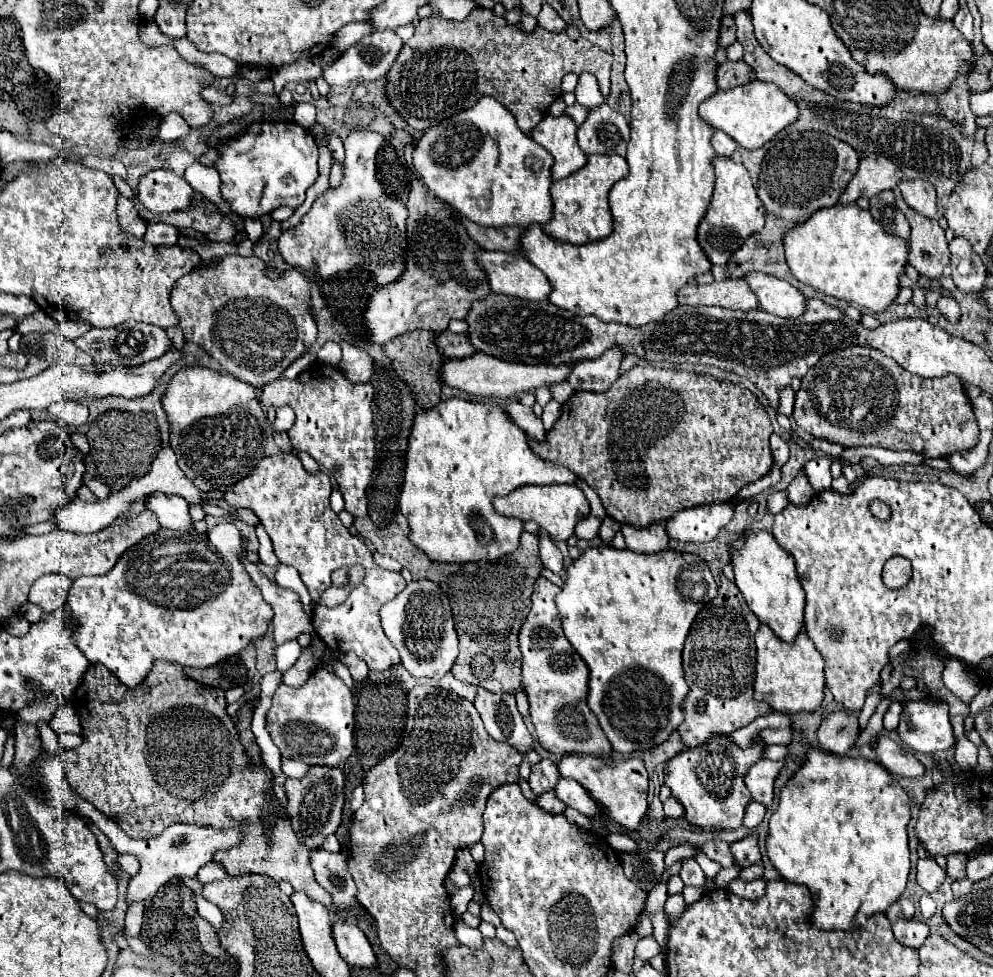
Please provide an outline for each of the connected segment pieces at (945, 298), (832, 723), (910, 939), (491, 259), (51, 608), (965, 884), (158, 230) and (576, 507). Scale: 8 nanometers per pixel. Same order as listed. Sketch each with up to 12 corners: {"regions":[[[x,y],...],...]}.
{"regions":[[[941,294],[937,310],[947,320],[959,320],[959,304],[953,296]],[[831,712],[817,738],[833,754],[849,754],[861,734],[855,714]],[[895,920],[895,938],[921,948],[929,926],[921,920]],[[479,256],[495,294],[549,302],[553,286],[529,260]],[[41,576],[31,586],[29,602],[43,614],[65,604],[71,580]],[[957,880],[953,884],[953,898],[963,898],[973,888],[971,880]],[[157,222],[147,226],[143,240],[153,246],[173,246],[175,226]],[[573,484],[519,486],[493,508],[565,542],[589,514]]]}

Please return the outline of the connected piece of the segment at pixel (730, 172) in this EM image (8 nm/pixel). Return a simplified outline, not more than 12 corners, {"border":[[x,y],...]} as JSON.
{"border":[[715,158],[715,192],[699,224],[711,264],[765,226],[743,164]]}

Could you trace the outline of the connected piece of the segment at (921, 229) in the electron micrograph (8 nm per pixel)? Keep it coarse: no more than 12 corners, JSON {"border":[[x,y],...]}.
{"border":[[897,206],[911,224],[909,264],[925,278],[941,278],[951,262],[937,220]]}

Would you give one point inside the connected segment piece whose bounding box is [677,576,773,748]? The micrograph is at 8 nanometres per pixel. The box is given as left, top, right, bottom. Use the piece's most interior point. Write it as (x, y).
(719, 658)

